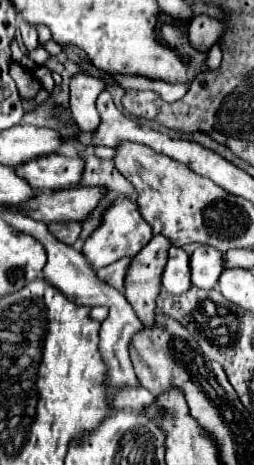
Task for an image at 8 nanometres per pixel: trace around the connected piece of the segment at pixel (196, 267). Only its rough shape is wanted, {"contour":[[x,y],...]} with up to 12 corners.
{"contour":[[201,245],[191,255],[191,283],[217,287],[223,253]]}

